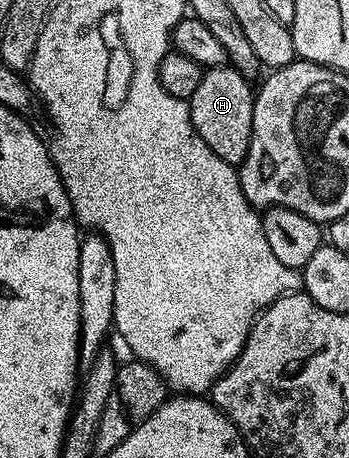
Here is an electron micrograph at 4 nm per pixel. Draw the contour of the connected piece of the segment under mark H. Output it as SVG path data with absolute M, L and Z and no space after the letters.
M231 65L209 67L198 89L194 89L188 103L192 124L196 131L222 157L222 161L239 165L250 149L252 118L254 117L254 87L240 71Z

